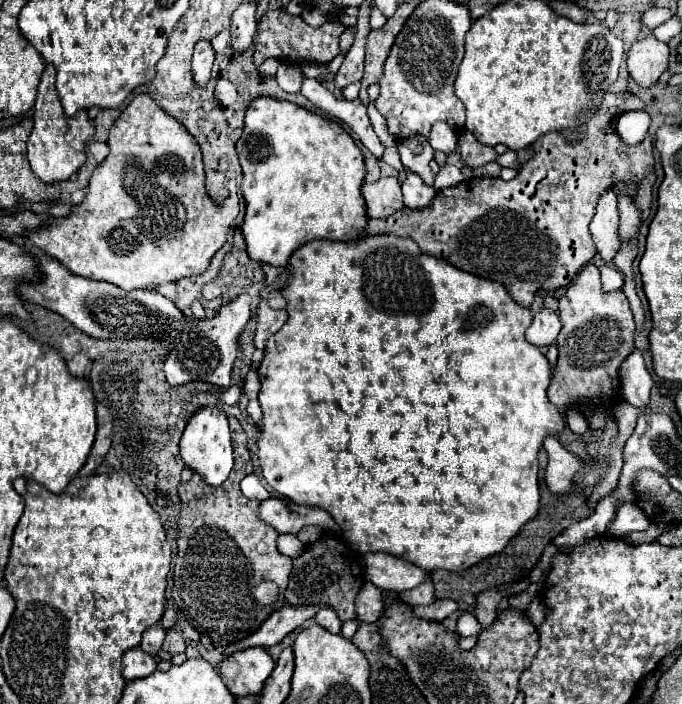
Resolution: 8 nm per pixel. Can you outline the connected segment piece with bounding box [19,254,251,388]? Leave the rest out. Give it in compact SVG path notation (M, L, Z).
M33 254L39 280L37 282L21 282L19 294L23 298L33 300L39 306L45 306L63 318L67 318L73 326L93 338L141 338L147 334L159 336L169 344L169 354L165 362L167 382L187 384L193 380L209 382L219 388L227 388L231 384L231 368L237 358L239 337L251 320L251 296L241 294L233 302L221 306L221 310L209 320L185 318L175 304L161 296L155 290L131 290L125 292L109 282L97 282L83 276L73 274L61 262L45 256Z

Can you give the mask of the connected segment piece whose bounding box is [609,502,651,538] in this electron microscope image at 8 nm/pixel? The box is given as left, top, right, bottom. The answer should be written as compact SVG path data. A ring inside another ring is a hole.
M629 502L629 504L623 504L621 510L617 512L617 518L613 520L613 524L609 528L609 534L617 536L617 538L623 538L625 534L635 532L635 530L647 530L649 524L651 522L643 514L643 510L637 508L637 504Z

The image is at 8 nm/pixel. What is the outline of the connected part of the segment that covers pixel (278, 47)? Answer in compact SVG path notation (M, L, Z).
M269 10L267 14L261 16L259 26L257 26L257 38L255 38L255 66L261 66L267 58L281 58L289 64L305 64L305 62L315 62L315 64L327 64L335 56L341 54L339 42L341 34L347 28L339 22L337 14L329 14L327 22L319 28L309 26L301 16L289 16L285 10Z

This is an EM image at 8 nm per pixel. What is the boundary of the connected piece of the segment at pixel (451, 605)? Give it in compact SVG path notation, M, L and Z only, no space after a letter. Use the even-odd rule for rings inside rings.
M435 598L433 604L429 606L413 606L413 612L419 616L419 618L425 618L425 620L437 620L441 622L443 618L447 618L449 614L453 614L457 610L457 604L453 600L439 600Z

